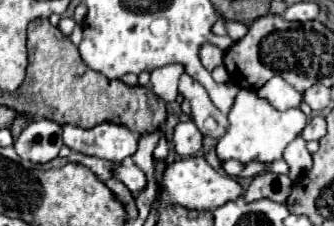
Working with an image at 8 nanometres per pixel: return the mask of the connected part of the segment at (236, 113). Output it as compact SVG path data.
M241 89L231 105L229 111L229 129L217 143L217 157L221 161L237 159L241 163L249 161L261 161L271 163L275 159L281 159L283 149L303 131L307 125L307 117L301 109L287 109L285 113L271 107L271 103L263 97L259 97L251 89Z

